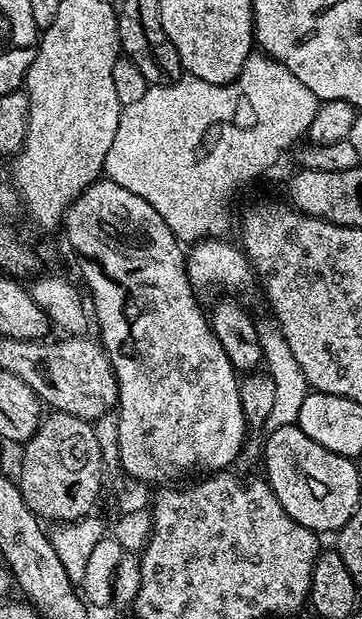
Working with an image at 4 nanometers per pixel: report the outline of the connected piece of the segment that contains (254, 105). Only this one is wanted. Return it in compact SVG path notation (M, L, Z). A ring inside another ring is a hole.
M260 52L253 53L239 76L224 86L206 84L206 80L198 80L191 76L181 77L180 81L171 82L168 86L149 86L146 94L137 103L121 109L119 128L114 132L114 144L110 144L110 152L106 152L104 174L107 181L122 184L122 188L130 188L134 196L142 196L142 200L146 200L146 204L150 204L150 208L154 208L154 212L158 212L158 216L166 220L170 232L174 232L174 236L179 238L181 243L195 244L205 238L223 239L227 235L224 233L228 230L228 205L232 202L232 193L243 182L266 173L294 142L299 143L307 135L317 105L318 99L314 96L314 92L310 92L310 88L306 88L306 84L302 84L302 80L298 80L294 72L286 69L281 62L275 62L273 58Z

